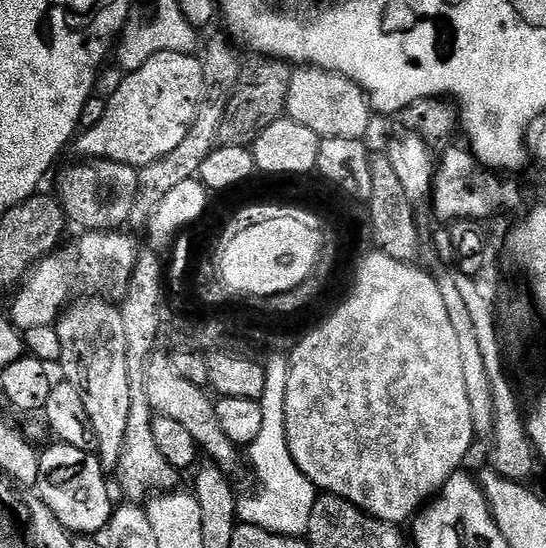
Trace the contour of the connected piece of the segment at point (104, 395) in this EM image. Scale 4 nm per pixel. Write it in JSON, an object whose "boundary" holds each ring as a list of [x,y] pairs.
{"boundary":[[[101,296],[81,297],[56,322],[60,335],[60,368],[66,376],[63,377],[65,384],[80,391],[90,432],[93,440],[98,440],[98,460],[103,466],[114,467],[117,466],[124,447],[124,430],[128,427],[130,406],[124,319],[117,304]]]}

